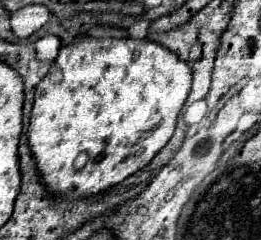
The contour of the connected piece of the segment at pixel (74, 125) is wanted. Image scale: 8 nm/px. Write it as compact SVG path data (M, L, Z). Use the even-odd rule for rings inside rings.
M84 38L84 42L62 46L50 72L36 88L28 128L28 144L46 188L70 198L74 194L92 196L146 166L170 140L190 84L190 64L182 64L174 52L166 52L166 48L146 38ZM80 152L88 152L88 162L82 170L74 170L74 160Z

